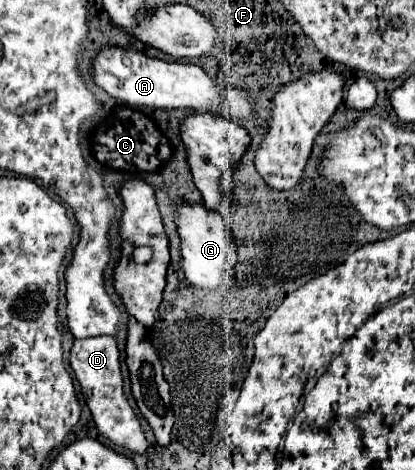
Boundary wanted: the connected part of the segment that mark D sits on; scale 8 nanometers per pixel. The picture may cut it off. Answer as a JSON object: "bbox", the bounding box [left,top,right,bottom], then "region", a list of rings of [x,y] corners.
{"bbox":[71,337,149,453],"region":[[[91,337],[91,339],[75,339],[71,349],[71,369],[83,389],[87,399],[87,407],[91,409],[93,421],[101,435],[105,435],[111,443],[131,451],[131,453],[145,453],[149,443],[141,429],[141,423],[131,409],[125,393],[123,393],[123,377],[119,369],[119,349],[113,337]]]}

